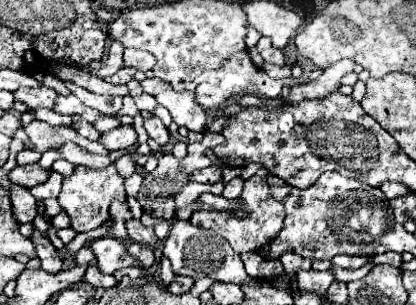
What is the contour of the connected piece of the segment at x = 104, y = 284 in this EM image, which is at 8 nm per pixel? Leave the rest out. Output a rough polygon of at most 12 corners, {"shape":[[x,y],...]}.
{"shape":[[88,265],[84,279],[94,289],[108,289],[118,283],[112,275]]}

